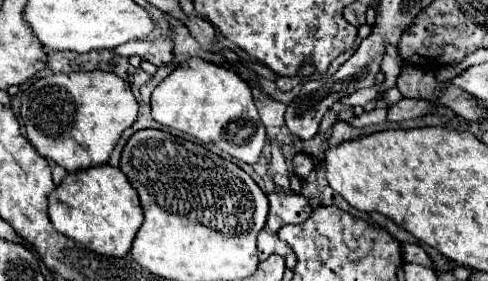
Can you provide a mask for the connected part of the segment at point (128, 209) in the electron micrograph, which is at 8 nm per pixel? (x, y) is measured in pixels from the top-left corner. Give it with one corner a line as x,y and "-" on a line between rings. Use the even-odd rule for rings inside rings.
113,165
67,173
63,183
55,189
55,193
51,193
49,217
59,233
105,257
125,257
131,251
131,243
139,227
143,225
139,195
127,181
125,173

